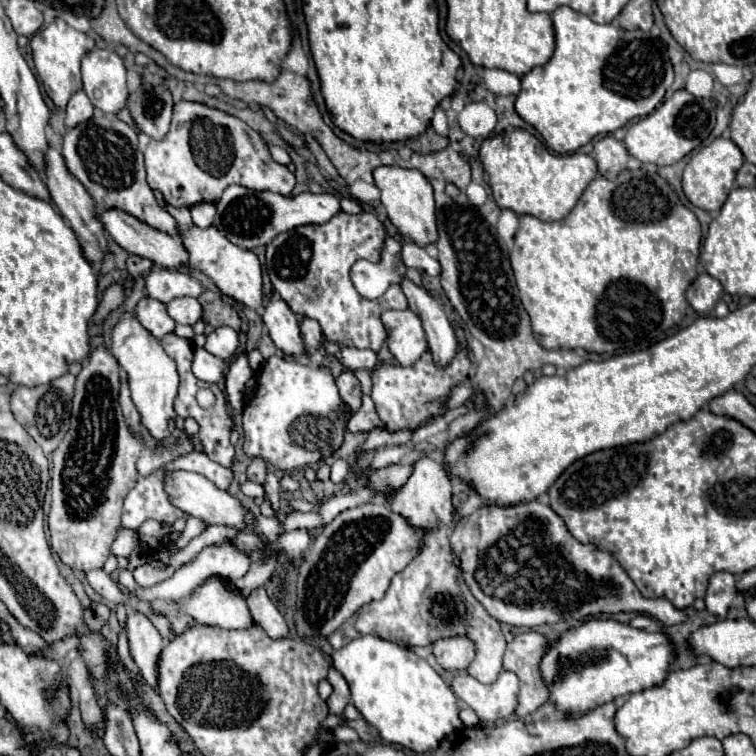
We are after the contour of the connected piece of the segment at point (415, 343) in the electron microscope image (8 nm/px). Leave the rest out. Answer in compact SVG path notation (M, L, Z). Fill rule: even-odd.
M384 311L382 321L390 331L388 347L402 367L414 365L422 353L428 351L426 333L422 329L422 319L416 313L406 311Z

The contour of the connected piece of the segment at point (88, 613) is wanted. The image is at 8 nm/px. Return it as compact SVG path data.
M92 603L86 611L84 611L84 619L86 619L86 625L92 629L92 631L100 631L102 625L106 623L110 611L106 605L102 603Z

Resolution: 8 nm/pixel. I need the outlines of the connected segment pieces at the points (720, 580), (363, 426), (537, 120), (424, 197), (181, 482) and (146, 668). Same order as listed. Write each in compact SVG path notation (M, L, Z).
M726 571L714 573L714 575L710 577L708 593L706 593L706 599L704 599L704 601L706 601L706 609L708 609L712 615L724 617L736 595L738 595L736 577L734 577L732 573L726 573Z
M363 394L360 411L348 421L348 431L370 431L374 427L382 427L382 421L376 415L374 402L370 395Z
M558 7L554 13L552 13L552 21L554 21L554 37L556 37L556 49L554 49L554 55L550 57L550 61L542 67L534 67L530 73L526 73L522 77L522 91L518 93L516 97L516 113L526 121L530 123L546 141L546 145L554 151L554 153L572 153L576 151L578 147L586 145L592 137L596 135L608 135L608 133L614 133L616 129L624 127L628 121L636 119L636 117L646 117L650 115L658 103L664 99L664 93L666 89L672 85L674 81L674 71L672 71L672 63L668 59L668 53L666 53L666 45L658 39L658 37L652 37L650 33L646 31L626 31L622 27L616 27L616 25L598 25L594 23L590 17L586 17L584 13L578 13L570 7Z
M378 167L374 171L376 187L382 193L382 203L386 207L388 219L400 231L400 235L408 237L418 247L426 247L438 241L436 217L434 217L434 193L428 179L416 169L402 169L402 167Z
M168 471L164 475L164 489L166 489L166 495L170 499L170 503L178 509L182 509L186 515L196 515L198 519L204 519L206 523L214 525L214 523L224 523L224 525L232 525L238 529L238 535L234 539L234 545L244 551L244 553L250 553L252 549L260 549L262 547L262 539L254 533L246 533L244 529L244 507L240 505L238 499L234 499L232 495L228 495L228 491L222 491L218 489L210 479L202 477L200 473L194 473L194 471Z
M132 611L126 617L126 633L128 633L128 643L130 643L130 655L134 663L138 665L142 677L156 687L158 673L156 673L156 661L158 653L162 649L162 637L158 629L150 623L150 619L140 613Z

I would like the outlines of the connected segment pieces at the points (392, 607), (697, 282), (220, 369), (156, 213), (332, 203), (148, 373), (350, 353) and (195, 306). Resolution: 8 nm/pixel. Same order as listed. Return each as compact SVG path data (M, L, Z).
M422 455L418 461L414 461L412 469L414 469L412 475L408 477L408 481L400 489L390 489L392 495L386 501L388 501L390 509L398 511L400 515L404 515L410 521L410 525L428 529L428 533L424 537L424 547L410 561L410 565L404 571L400 571L398 575L392 577L392 583L390 583L384 599L372 601L372 603L368 603L368 605L364 605L360 609L358 619L356 619L356 631L362 633L362 635L374 633L374 635L378 635L382 639L414 647L414 645L430 645L436 639L446 637L446 625L464 625L464 633L476 643L476 659L470 663L467 672L472 677L476 677L480 683L494 683L498 679L500 671L504 669L502 667L502 657L504 657L506 641L504 641L504 635L500 631L500 623L494 617L490 617L484 611L484 607L468 591L468 587L466 587L466 583L462 579L462 573L458 569L456 557L454 557L454 553L450 549L448 533L452 531L452 527L450 527L452 525L452 501L450 501L452 485L450 485L446 467L444 467L442 461L434 459L432 455Z
M702 273L688 287L686 299L694 307L696 313L706 315L706 313L710 313L716 307L718 299L720 299L720 293L722 293L720 281L714 279L714 277L710 277L708 273Z
M196 349L194 361L192 361L192 373L200 381L218 383L224 379L224 363L222 363L222 359L210 355L206 349Z
M96 111L90 121L76 125L64 135L62 157L70 173L78 177L78 181L82 181L86 191L92 195L98 209L122 209L158 231L180 237L182 229L178 221L156 203L154 193L146 183L146 167L142 151L138 149L138 135L130 125Z
M230 185L216 203L216 209L218 213L214 219L214 227L234 245L254 249L260 245L268 245L282 231L290 231L300 225L330 221L330 217L340 211L340 201L330 193L302 193L296 197L284 197L270 191L252 191L240 185Z
M122 315L112 333L112 353L118 359L120 367L128 373L128 383L132 391L132 401L142 415L142 423L150 431L156 441L164 441L164 437L172 435L176 429L176 413L174 413L174 397L178 393L178 373L174 361L164 353L158 339L154 339L134 315Z
M324 341L324 347L330 355L338 357L342 361L344 367L348 367L350 371L356 371L356 369L368 369L372 371L376 365L378 365L378 357L374 351L370 349L354 349L354 347L338 347L334 343L328 343Z
M194 297L172 299L170 303L166 303L166 311L176 323L184 323L184 325L194 325L202 317L202 305Z

